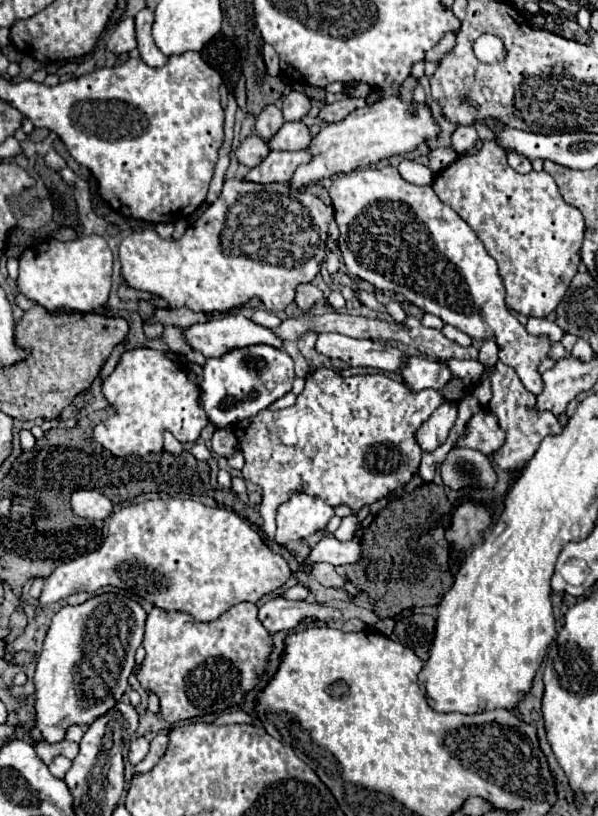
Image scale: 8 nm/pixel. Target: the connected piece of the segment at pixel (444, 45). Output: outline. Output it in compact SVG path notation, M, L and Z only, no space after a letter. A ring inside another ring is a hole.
M447 33L425 57L425 61L433 61L433 63L439 63L451 49L455 47L455 35L453 33Z

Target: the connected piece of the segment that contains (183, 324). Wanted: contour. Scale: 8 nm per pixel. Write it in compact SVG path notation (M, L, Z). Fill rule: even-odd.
M181 307L181 309L157 309L155 319L159 319L163 325L177 325L179 329L187 329L193 323L205 323L207 315Z

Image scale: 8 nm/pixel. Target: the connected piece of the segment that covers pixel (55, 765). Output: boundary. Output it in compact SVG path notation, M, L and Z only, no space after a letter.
M55 757L53 763L49 765L49 771L51 771L55 777L64 779L65 773L69 771L69 767L71 767L71 761L69 761L67 757Z

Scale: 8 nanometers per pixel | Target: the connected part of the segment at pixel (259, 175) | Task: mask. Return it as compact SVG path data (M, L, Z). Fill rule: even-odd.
M271 151L257 167L245 175L245 179L253 183L285 183L301 163L309 161L309 151Z

